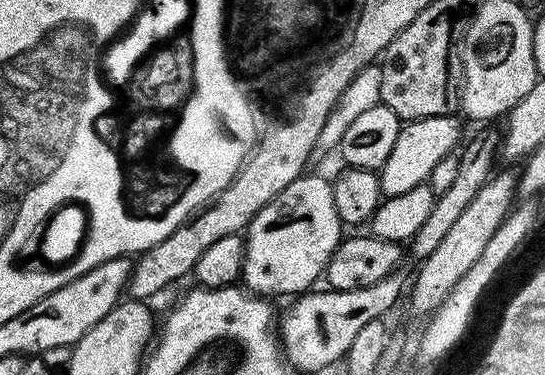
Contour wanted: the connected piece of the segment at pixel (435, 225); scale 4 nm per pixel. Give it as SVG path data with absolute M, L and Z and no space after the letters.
M480 132L468 145L466 144L458 152L460 161L454 182L450 182L450 186L446 186L446 190L437 195L434 210L430 210L426 222L422 222L422 226L418 226L418 230L412 235L412 239L407 245L407 255L409 252L416 262L423 262L426 258L430 258L430 254L434 254L434 250L438 250L438 245L442 243L442 238L446 238L450 226L454 226L454 222L458 222L462 210L466 210L466 206L470 206L470 202L474 202L474 194L478 194L478 190L482 190L482 186L488 183L493 175L492 162L496 156L498 158L498 149L502 144L501 137L497 133L495 136L492 132Z

